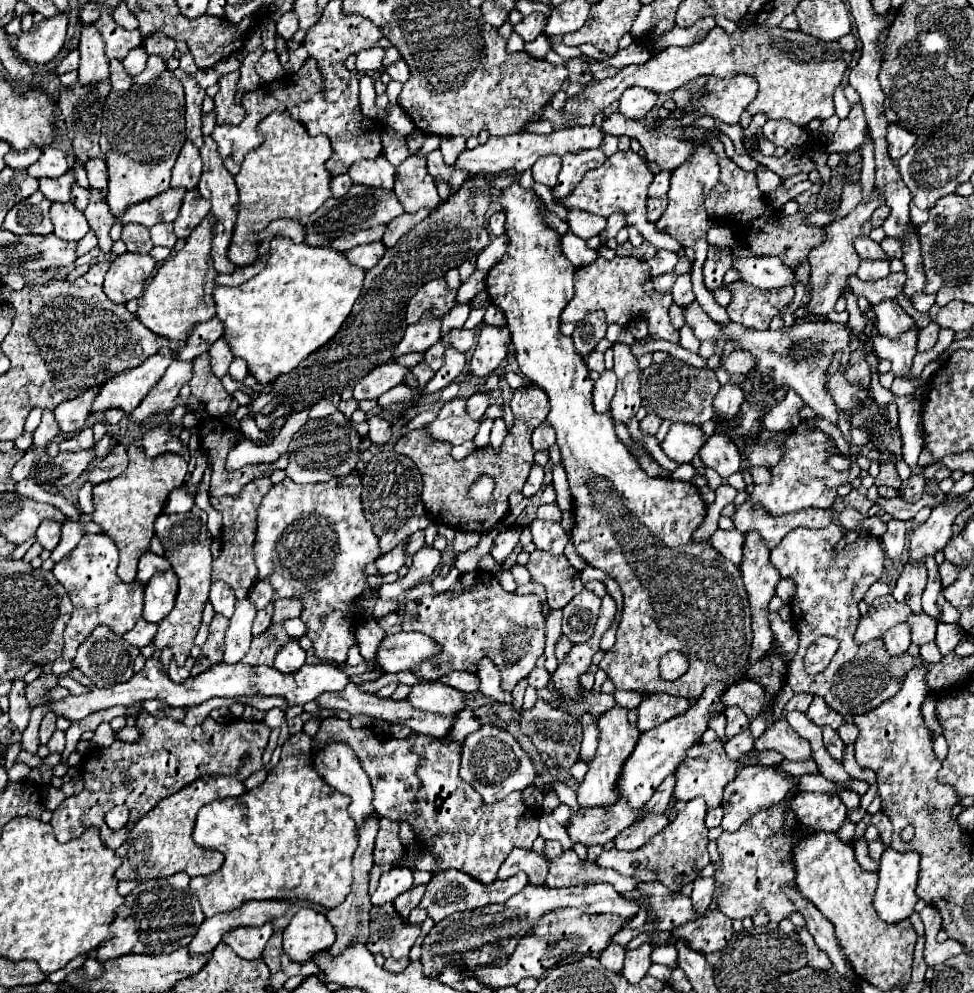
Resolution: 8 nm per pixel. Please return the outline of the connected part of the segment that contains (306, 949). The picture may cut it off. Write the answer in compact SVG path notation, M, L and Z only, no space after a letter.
M300 908L284 928L284 952L302 964L312 954L330 948L334 938L334 928L324 914L312 908Z

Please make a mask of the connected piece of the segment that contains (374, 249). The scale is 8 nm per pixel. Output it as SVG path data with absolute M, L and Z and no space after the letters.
M374 242L374 244L366 244L366 246L356 246L348 252L344 252L344 256L348 258L348 262L352 262L354 266L362 268L362 270L370 270L372 266L378 264L378 260L384 256L384 246L382 242Z

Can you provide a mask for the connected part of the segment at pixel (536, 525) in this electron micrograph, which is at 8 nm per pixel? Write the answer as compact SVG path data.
M534 520L530 524L530 532L534 538L534 544L538 550L548 554L562 554L568 544L568 534L558 522L546 522L546 520Z

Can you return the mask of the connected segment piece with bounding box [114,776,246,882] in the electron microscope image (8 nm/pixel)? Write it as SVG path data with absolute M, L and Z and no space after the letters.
M204 776L184 786L182 790L174 792L172 796L164 798L162 802L158 802L156 808L152 808L146 816L142 816L136 822L126 842L116 850L116 856L122 858L122 864L114 876L118 880L144 882L152 878L168 878L178 872L186 872L188 876L202 876L216 872L224 862L222 852L196 846L192 840L192 828L198 810L204 804L216 800L218 792L220 798L226 798L226 796L240 796L246 792L246 788L240 780L230 776Z

